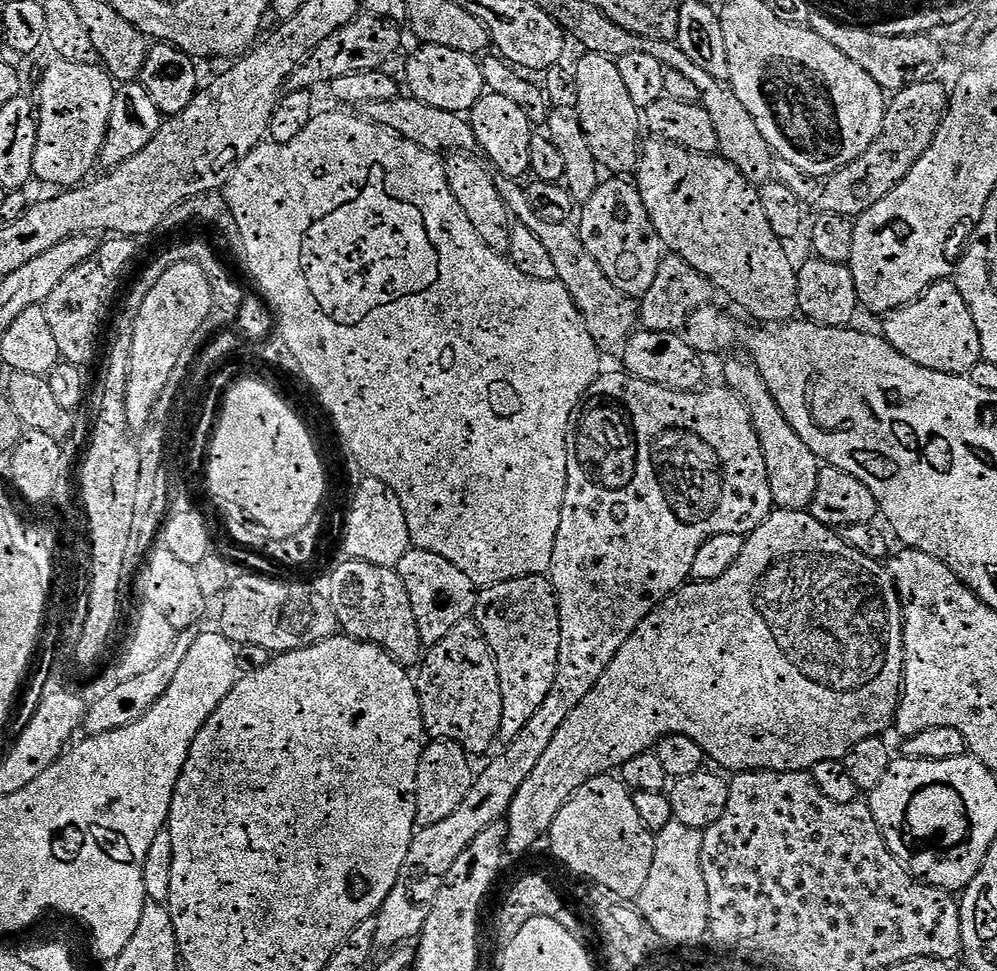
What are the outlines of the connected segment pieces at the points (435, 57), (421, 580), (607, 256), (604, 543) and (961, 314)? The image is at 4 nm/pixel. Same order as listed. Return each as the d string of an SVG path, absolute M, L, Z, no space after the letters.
M425 44L417 49L417 52L408 60L408 84L416 95L413 97L419 103L438 110L457 114L471 113L472 107L486 95L481 61L433 44Z
M410 550L399 562L395 570L404 583L408 595L410 620L428 642L435 642L444 635L459 629L464 619L474 612L474 585L457 568L446 563L438 554Z
M604 178L599 181L593 196L579 209L578 235L590 258L598 262L602 274L610 278L622 295L642 298L650 286L654 286L654 278L658 278L658 266L666 249L650 222L639 187L626 181L624 178Z
M651 385L648 398L651 408L645 410L646 420L640 420L636 412L628 413L628 400L624 392L616 388L612 392L613 400L603 394L597 394L592 404L584 408L584 416L573 416L568 429L568 457L566 458L566 494L561 508L558 526L558 538L552 555L550 579L552 591L560 603L560 649L563 652L596 652L596 660L604 660L604 656L612 659L618 650L630 638L634 629L649 616L656 607L663 604L674 592L680 591L689 583L691 563L698 554L701 544L716 535L736 535L747 537L748 533L767 520L774 510L772 491L766 470L766 458L762 454L762 446L758 434L752 425L752 415L743 400L731 390L723 390L716 395L703 392L679 392L663 386Z
M936 286L924 293L919 300L903 307L898 312L893 312L882 329L882 335L892 347L900 344L899 350L903 356L910 358L920 368L929 368L947 376L968 376L976 368L976 363L981 363L980 339L978 326L974 326L974 318L962 298L962 294L952 286Z

